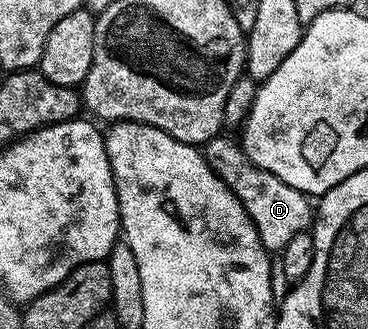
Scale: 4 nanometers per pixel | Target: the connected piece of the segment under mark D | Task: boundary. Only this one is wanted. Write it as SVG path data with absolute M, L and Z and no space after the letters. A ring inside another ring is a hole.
M221 134L210 138L202 145L202 151L210 170L238 198L252 225L258 230L260 240L268 249L269 253L279 253L280 249L294 238L294 234L307 232L314 224L314 204L304 193L294 190L294 186L286 186L282 178L262 170L244 152L239 143L227 140L227 135Z

